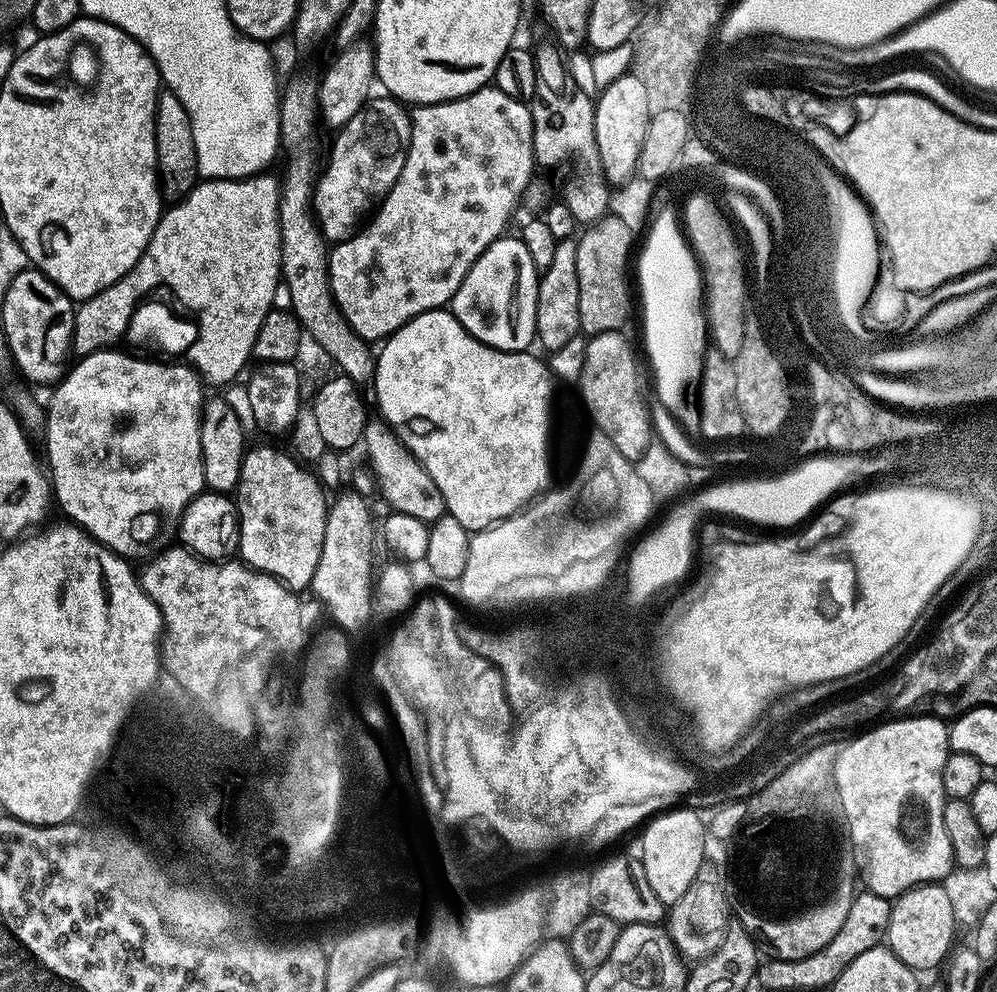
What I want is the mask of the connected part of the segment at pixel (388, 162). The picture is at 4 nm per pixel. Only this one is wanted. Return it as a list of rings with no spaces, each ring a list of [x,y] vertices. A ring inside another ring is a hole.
[[[387,94],[378,96],[369,99],[362,110],[358,110],[358,114],[337,131],[340,133],[332,144],[328,165],[325,168],[323,165],[319,173],[313,207],[325,241],[339,242],[355,235],[369,213],[391,190],[406,162],[412,137],[409,109]]]

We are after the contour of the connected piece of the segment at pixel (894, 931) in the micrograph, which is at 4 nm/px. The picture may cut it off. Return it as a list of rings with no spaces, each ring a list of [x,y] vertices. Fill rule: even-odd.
[[[943,883],[920,884],[892,900],[886,944],[906,967],[923,974],[945,963],[953,951],[956,930],[958,923]]]

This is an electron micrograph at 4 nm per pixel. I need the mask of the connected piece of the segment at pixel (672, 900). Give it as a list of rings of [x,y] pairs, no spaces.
[[[680,806],[652,816],[643,825],[644,837],[640,840],[638,859],[646,870],[646,878],[654,889],[654,894],[658,894],[665,906],[676,904],[678,898],[682,898],[682,894],[690,890],[690,886],[701,875],[700,867],[706,864],[706,824],[704,820],[700,821],[700,816],[699,811]]]

